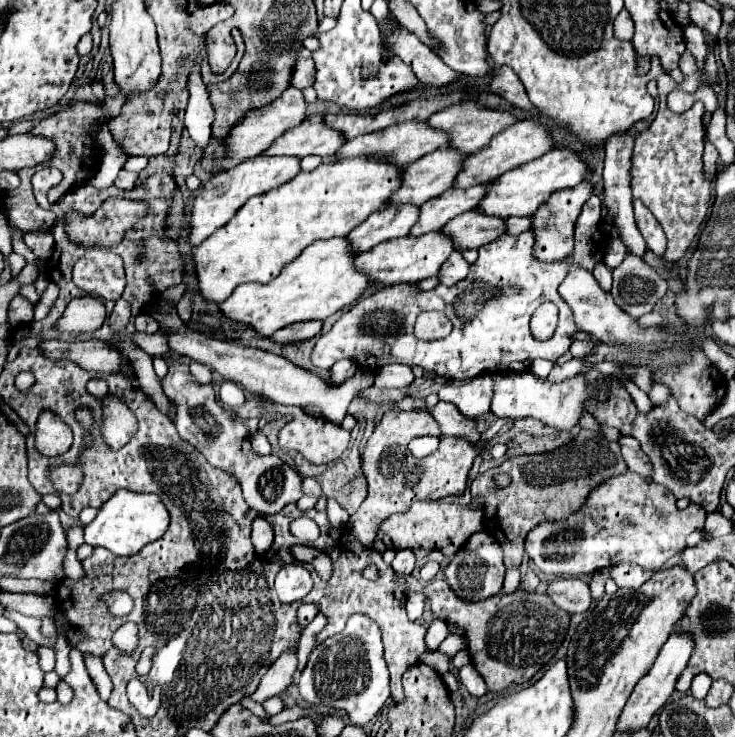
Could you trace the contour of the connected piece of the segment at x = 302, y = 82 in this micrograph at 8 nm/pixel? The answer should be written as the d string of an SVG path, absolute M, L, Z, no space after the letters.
M299 58L297 66L295 66L295 78L291 78L291 84L299 90L305 90L309 86L313 86L313 78L315 78L315 62L311 62L311 58Z

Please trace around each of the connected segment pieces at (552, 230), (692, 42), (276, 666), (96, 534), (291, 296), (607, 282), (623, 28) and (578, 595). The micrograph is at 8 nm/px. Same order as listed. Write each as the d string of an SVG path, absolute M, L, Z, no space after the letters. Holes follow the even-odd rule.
M581 182L575 188L567 188L567 190L559 190L555 192L549 202L545 202L533 216L533 230L535 230L535 258L543 260L543 262L555 262L565 258L567 254L571 254L573 250L573 226L575 220L581 212L581 206L589 200L589 196L593 196L593 184L591 182Z
M689 24L684 29L684 40L686 49L693 54L697 62L699 62L699 66L703 68L703 60L705 60L705 54L707 54L707 44L703 40L701 30L695 24Z
M287 650L285 654L281 654L281 658L277 658L269 666L267 674L263 676L259 688L255 690L255 694L251 698L255 702L263 702L265 698L277 696L283 688L287 688L287 684L291 682L295 670L297 670L297 652Z
M117 490L101 508L97 518L85 526L85 542L91 546L103 546L117 556L133 556L145 544L163 538L171 522L167 508L155 494L137 494L131 490Z
M329 238L309 244L281 274L269 284L247 282L241 284L219 308L231 320L247 322L263 336L303 320L325 320L343 306L357 302L363 292L373 284L367 272L355 266L355 252L349 248L347 238Z
M597 264L595 268L593 268L593 276L595 276L595 280L599 282L599 286L603 288L603 290L611 290L611 270L605 266L605 264Z
M621 12L621 16L615 18L615 36L621 40L631 40L633 38L633 22L627 12ZM625 14L625 18L623 18Z
M557 578L549 584L547 596L565 612L579 614L589 610L591 606L591 594L589 584L581 578Z

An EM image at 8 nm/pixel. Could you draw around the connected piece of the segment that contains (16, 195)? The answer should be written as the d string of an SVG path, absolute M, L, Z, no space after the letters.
M21 182L21 186L9 194L7 208L9 220L15 222L15 226L19 226L23 232L49 230L55 222L53 212L43 210L39 204L35 204L31 182Z

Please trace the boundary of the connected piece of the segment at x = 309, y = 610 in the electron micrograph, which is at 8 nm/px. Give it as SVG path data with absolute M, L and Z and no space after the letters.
M301 602L299 610L297 610L297 624L299 624L299 628L301 628L301 630L307 628L307 626L313 622L313 618L315 618L317 614L319 614L319 604Z

